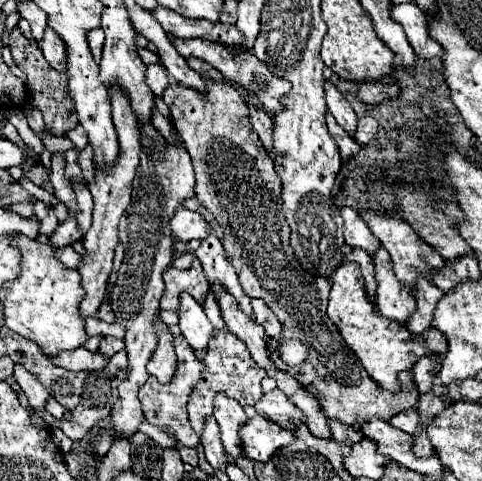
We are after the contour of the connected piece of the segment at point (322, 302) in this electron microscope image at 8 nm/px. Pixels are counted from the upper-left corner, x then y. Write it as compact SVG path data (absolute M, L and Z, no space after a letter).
M204 77L204 83L206 83L206 91L202 93L202 91L186 87L178 81L172 81L164 89L162 99L172 113L172 123L176 127L176 131L180 133L180 137L184 139L186 151L192 157L194 171L196 171L196 187L194 187L196 197L214 215L214 219L224 227L222 245L224 245L224 251L226 251L230 263L234 265L234 269L240 277L240 285L242 285L244 293L248 297L264 299L266 305L272 309L272 313L282 323L284 335L290 335L290 337L302 341L308 349L308 359L302 365L298 365L296 369L292 369L290 373L302 385L322 393L320 407L324 407L326 417L338 419L346 425L352 425L352 423L362 425L362 421L368 423L370 419L390 421L398 413L416 409L418 397L408 397L408 393L416 393L416 385L414 385L410 371L402 371L398 375L400 385L402 385L400 393L390 393L390 391L382 389L380 385L376 385L368 377L368 373L364 371L364 367L360 365L356 355L348 349L348 345L340 337L336 325L326 315L326 303L328 303L328 293L330 293L330 285L332 285L330 279L310 277L296 263L296 257L292 255L292 249L288 243L288 239L290 239L288 223L284 219L282 203L280 203L280 187L282 187L280 177L274 171L274 161L264 151L262 143L258 141L256 131L252 129L252 125L248 121L248 105L242 99L238 87L234 83L212 81L210 77Z

